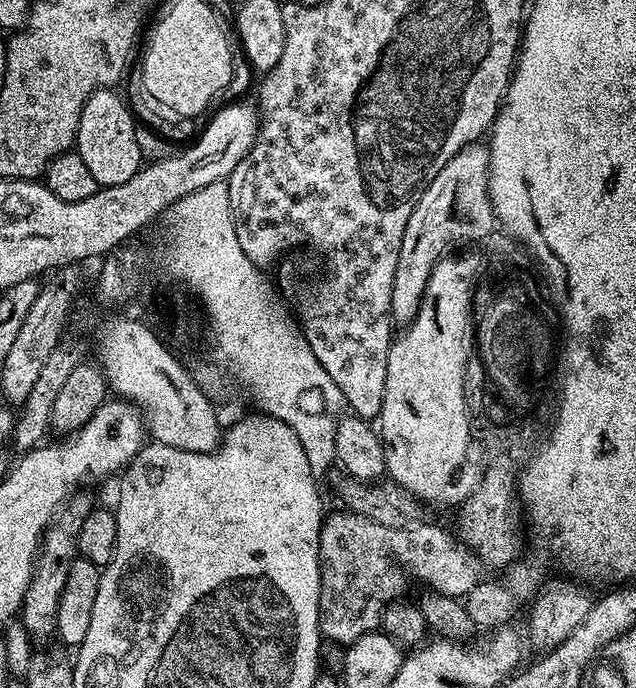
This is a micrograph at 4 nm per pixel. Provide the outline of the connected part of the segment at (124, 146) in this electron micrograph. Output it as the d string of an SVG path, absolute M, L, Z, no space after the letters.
M100 88L88 95L84 103L82 118L78 122L74 150L86 162L90 174L94 174L97 185L109 188L122 182L130 182L142 167L138 138L137 119L125 97L112 88Z

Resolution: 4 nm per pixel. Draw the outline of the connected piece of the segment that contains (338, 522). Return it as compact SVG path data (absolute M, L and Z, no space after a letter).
M329 511L320 525L320 630L325 641L347 646L367 632L377 631L388 604L405 595L411 572L414 579L421 580L421 585L457 598L467 597L481 583L481 557L462 543L459 535L451 536L442 525L420 522L410 528L391 528L370 522L370 518L357 512L339 511Z

